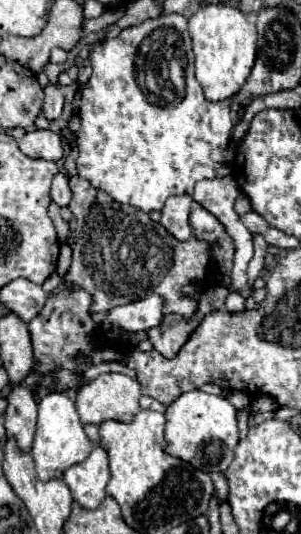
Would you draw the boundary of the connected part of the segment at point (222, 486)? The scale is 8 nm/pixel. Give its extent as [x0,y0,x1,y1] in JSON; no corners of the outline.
[210,473,228,499]

